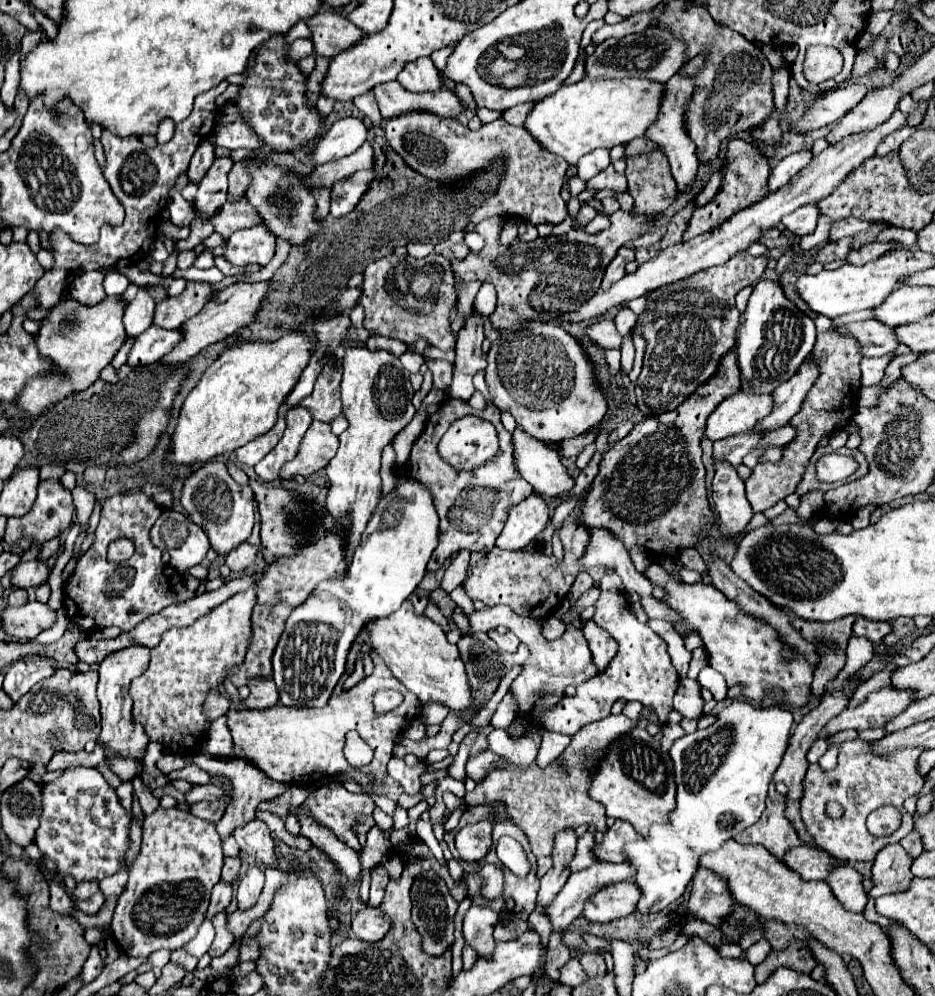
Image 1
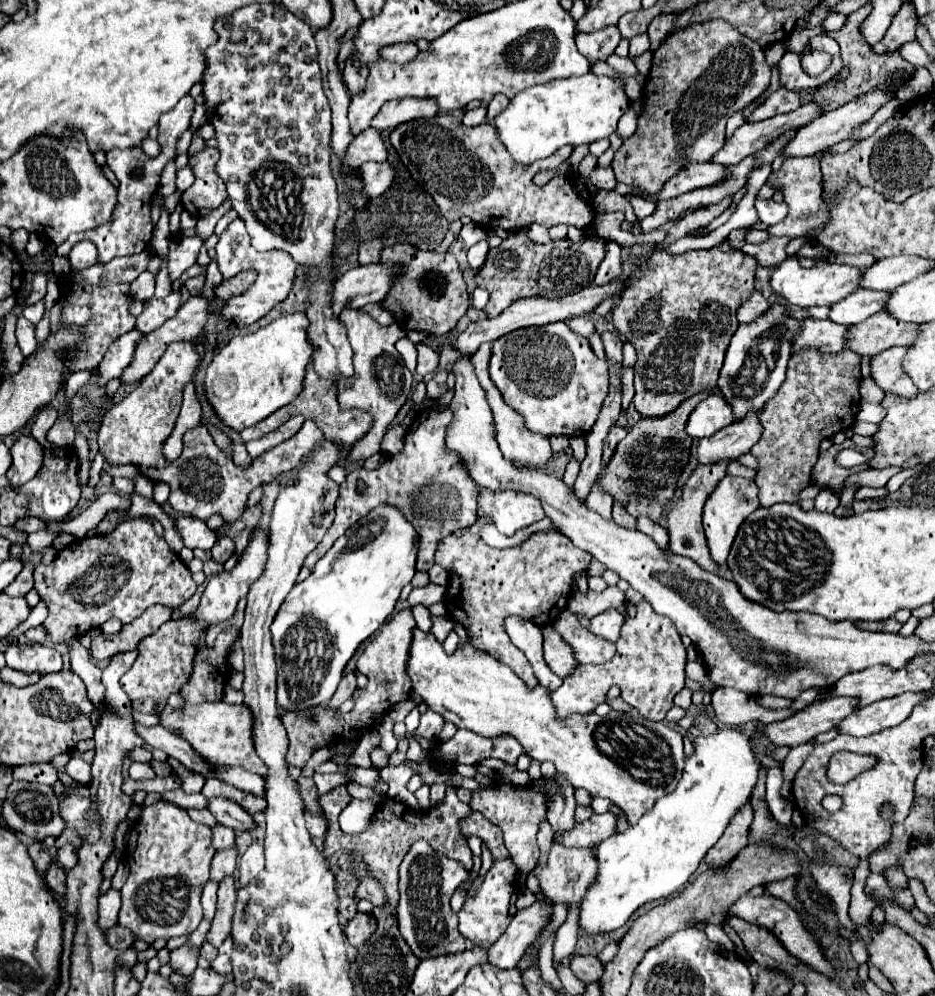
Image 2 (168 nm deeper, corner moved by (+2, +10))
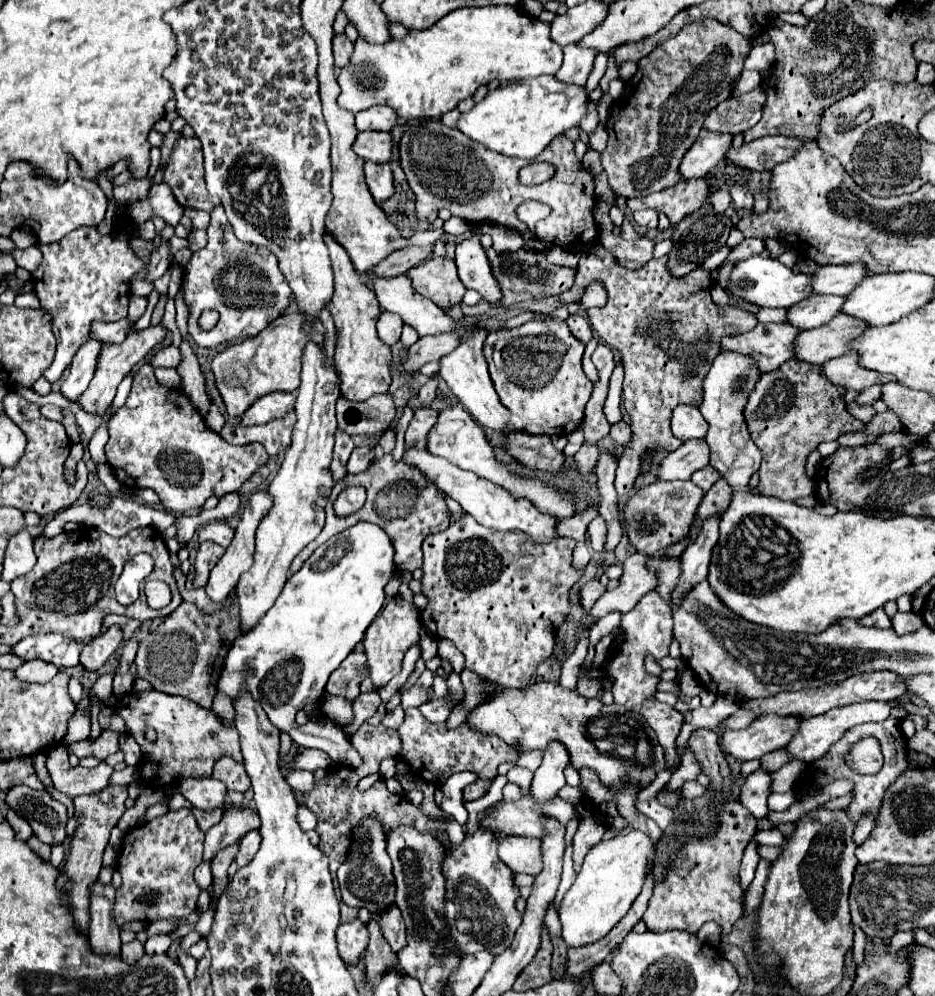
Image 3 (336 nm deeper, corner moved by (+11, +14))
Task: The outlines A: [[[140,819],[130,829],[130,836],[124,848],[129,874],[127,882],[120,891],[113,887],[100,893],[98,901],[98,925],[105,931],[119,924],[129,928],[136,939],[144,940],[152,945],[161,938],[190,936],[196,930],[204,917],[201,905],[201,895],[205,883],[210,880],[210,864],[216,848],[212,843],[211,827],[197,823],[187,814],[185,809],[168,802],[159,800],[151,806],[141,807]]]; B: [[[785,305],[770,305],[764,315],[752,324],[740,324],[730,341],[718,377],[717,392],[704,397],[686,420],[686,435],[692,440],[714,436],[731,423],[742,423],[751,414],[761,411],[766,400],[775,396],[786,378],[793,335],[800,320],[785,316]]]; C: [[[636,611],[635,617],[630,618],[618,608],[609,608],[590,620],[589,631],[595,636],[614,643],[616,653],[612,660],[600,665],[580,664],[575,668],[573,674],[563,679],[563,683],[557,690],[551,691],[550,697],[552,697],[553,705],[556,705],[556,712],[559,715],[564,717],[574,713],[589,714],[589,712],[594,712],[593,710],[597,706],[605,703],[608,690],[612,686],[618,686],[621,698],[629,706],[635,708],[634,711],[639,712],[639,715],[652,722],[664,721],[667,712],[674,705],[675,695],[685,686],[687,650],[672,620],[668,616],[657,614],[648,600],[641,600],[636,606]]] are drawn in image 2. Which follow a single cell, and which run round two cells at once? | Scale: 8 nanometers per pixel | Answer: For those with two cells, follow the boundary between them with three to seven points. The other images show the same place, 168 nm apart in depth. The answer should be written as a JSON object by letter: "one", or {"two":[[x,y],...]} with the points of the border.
{"A":{"two":[[120,891],[121,902],[117,913],[118,923]]},"B":{"two":[[717,392],[729,406],[733,422]]},"C":{"two":[[625,615],[617,639],[613,642]]}}

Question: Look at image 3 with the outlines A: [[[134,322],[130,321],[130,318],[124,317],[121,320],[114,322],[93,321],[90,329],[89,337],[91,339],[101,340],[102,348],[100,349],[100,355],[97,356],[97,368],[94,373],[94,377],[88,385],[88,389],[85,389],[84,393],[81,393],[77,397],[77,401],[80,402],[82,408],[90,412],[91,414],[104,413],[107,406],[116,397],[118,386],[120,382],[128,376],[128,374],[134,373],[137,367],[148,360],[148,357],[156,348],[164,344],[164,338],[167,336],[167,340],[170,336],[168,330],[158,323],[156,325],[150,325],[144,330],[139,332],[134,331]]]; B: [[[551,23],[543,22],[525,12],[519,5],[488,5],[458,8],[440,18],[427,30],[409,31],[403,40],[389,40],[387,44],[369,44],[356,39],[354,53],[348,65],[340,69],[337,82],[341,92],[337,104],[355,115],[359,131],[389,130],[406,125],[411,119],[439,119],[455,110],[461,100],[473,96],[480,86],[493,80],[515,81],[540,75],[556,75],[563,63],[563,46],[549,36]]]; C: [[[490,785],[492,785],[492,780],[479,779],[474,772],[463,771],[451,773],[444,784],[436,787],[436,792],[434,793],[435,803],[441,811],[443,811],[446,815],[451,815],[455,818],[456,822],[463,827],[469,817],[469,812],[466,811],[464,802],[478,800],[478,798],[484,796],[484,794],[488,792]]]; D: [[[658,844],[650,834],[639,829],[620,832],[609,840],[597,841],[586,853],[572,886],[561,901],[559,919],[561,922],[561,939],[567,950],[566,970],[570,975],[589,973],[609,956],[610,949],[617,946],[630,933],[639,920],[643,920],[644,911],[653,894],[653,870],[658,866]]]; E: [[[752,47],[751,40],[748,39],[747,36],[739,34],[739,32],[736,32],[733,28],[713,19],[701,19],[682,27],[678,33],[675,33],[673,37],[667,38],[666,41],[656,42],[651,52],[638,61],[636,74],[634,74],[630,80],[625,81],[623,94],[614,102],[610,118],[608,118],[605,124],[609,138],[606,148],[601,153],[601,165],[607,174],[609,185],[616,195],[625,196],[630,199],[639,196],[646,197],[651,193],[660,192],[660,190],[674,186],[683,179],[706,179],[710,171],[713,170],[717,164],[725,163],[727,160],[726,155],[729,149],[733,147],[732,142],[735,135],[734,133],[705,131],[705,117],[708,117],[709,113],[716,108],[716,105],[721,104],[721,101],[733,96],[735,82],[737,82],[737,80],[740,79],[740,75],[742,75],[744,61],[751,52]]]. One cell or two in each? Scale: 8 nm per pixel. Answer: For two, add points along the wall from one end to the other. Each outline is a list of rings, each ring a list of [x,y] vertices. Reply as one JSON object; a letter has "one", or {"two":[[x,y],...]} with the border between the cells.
{"A":{"two":[[134,331],[121,341],[104,344]]},"B":{"two":[[355,115],[362,109],[374,104],[385,104],[396,113],[397,124]]},"C":{"two":[[478,779],[476,778],[462,789],[462,799],[464,801]]},"D":{"two":[[652,873],[645,878],[641,890],[627,911],[602,937],[596,941],[568,949]]},"E":{"two":[[703,128],[680,160],[678,171],[683,178]]}}

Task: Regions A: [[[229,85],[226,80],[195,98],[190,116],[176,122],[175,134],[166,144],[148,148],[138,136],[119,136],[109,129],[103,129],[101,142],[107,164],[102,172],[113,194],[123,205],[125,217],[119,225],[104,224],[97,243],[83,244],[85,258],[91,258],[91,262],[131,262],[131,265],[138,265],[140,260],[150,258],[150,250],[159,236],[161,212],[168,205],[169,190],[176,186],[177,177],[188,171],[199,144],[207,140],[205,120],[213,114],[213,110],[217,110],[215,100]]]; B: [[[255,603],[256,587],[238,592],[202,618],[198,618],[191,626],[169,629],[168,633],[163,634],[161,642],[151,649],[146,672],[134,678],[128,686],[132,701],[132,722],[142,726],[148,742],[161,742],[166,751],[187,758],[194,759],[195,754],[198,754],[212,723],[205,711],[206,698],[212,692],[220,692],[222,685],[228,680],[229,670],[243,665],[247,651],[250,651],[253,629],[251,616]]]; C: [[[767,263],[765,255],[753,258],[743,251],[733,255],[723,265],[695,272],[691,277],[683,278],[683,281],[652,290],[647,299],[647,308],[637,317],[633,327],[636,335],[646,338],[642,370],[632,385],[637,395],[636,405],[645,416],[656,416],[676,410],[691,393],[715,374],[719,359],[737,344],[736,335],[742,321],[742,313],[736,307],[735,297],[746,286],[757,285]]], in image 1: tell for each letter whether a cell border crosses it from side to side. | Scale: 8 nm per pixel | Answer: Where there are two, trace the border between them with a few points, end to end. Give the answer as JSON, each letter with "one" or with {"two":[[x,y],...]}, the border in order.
{"A":"one","B":"one","C":"one"}

